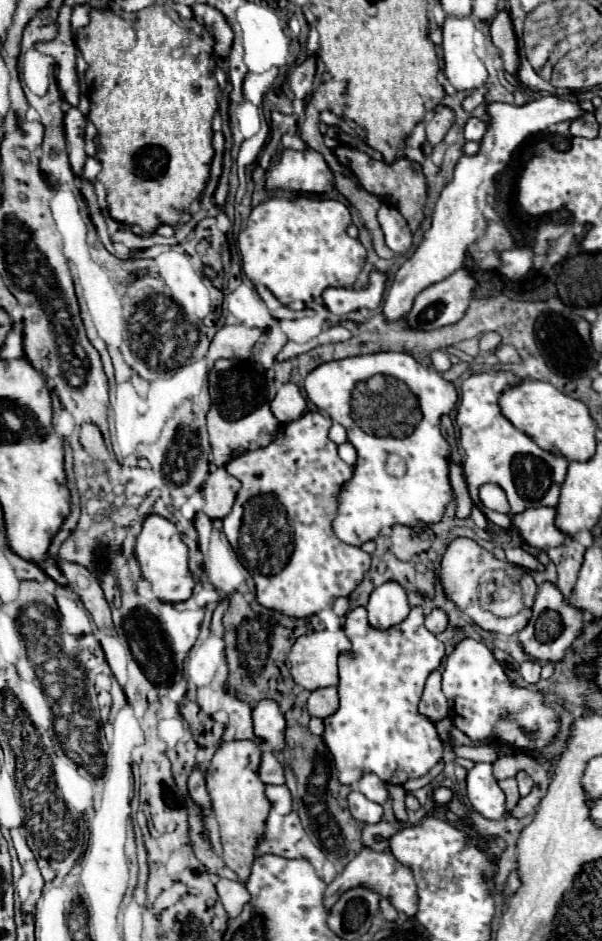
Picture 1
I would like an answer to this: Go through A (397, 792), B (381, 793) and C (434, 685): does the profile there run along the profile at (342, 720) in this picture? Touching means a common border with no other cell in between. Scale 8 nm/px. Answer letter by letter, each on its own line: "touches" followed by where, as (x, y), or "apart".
A: touches (395, 784)
B: touches (375, 775)
C: touches (421, 696)

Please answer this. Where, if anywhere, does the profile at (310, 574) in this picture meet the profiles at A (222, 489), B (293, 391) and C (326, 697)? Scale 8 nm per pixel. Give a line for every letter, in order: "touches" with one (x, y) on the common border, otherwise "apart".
A: touches (238, 489)
B: touches (294, 419)
C: apart

